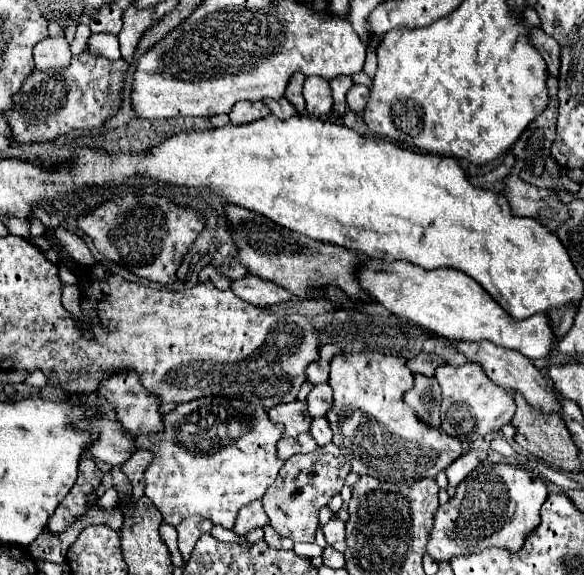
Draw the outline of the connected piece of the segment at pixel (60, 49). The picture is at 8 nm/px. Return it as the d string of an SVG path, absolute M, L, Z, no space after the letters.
M64 33L60 37L46 37L34 47L34 69L36 71L58 71L70 65L70 49Z

